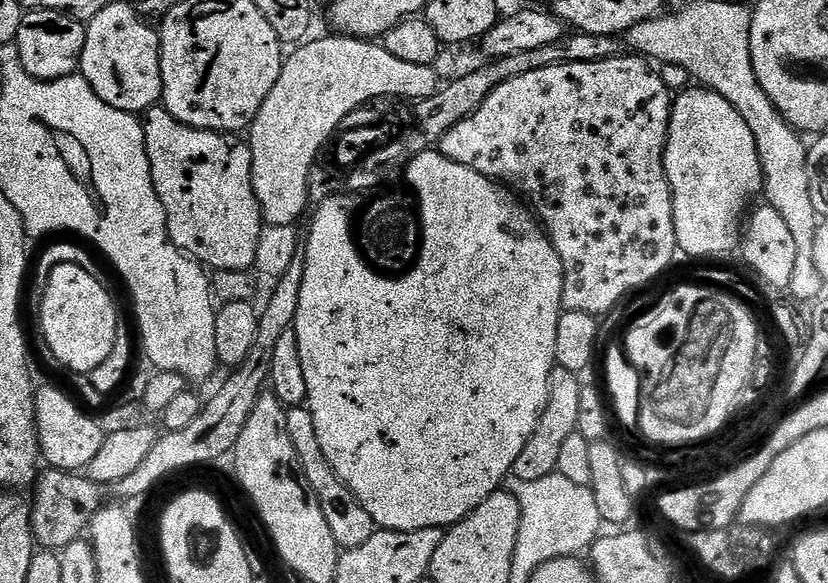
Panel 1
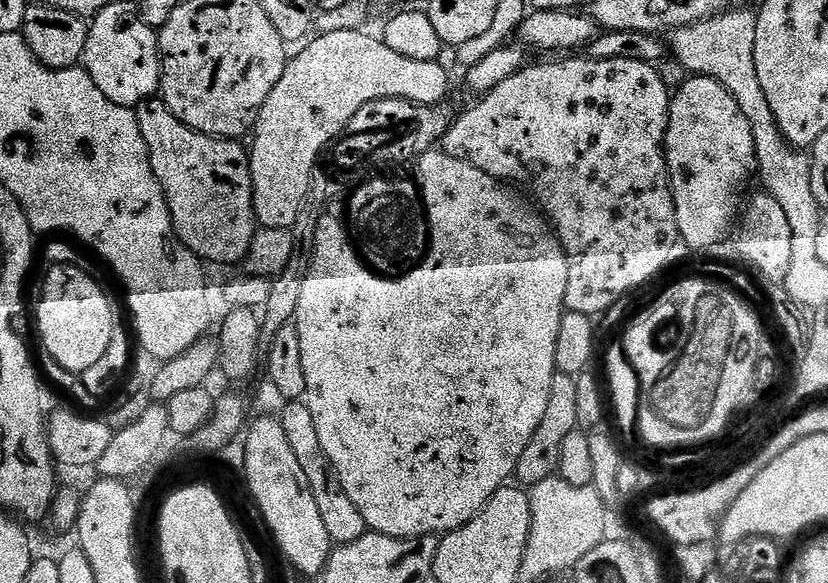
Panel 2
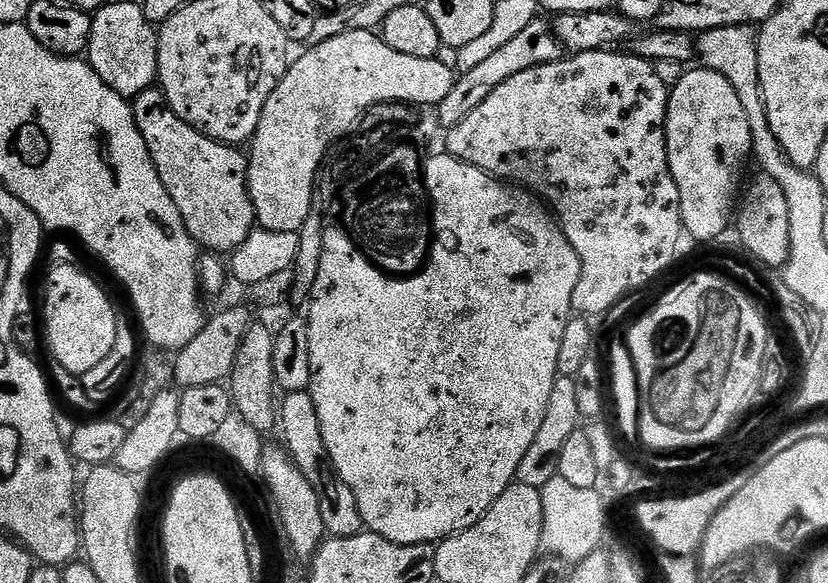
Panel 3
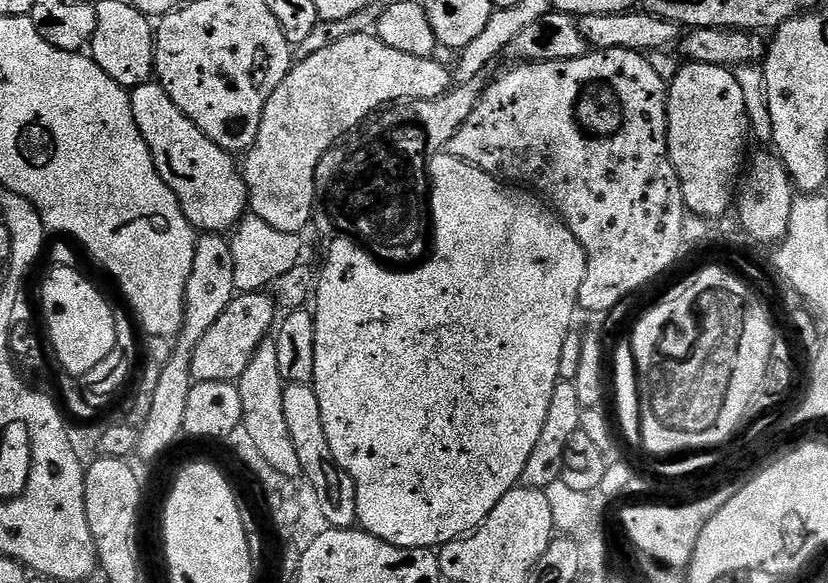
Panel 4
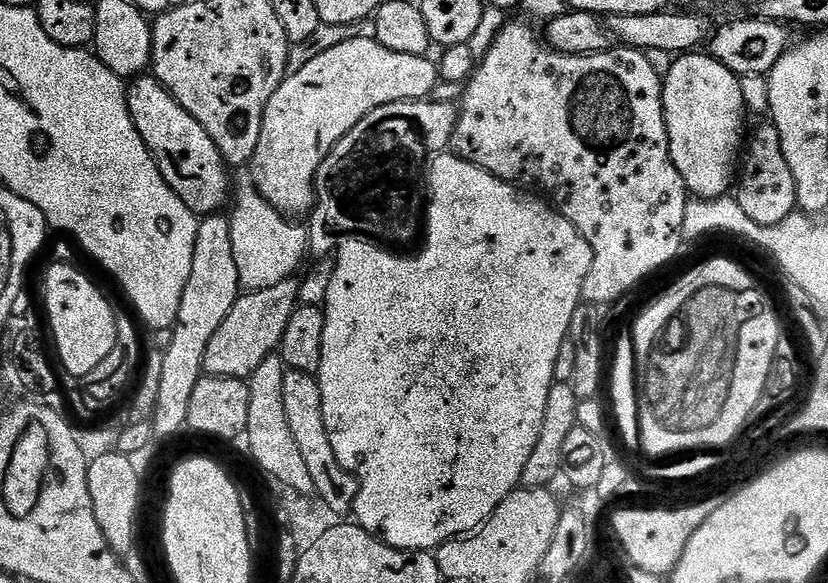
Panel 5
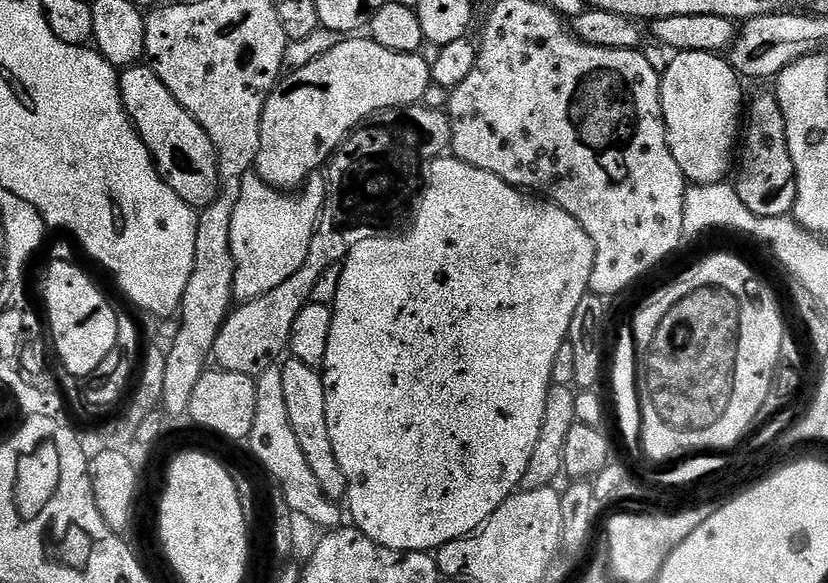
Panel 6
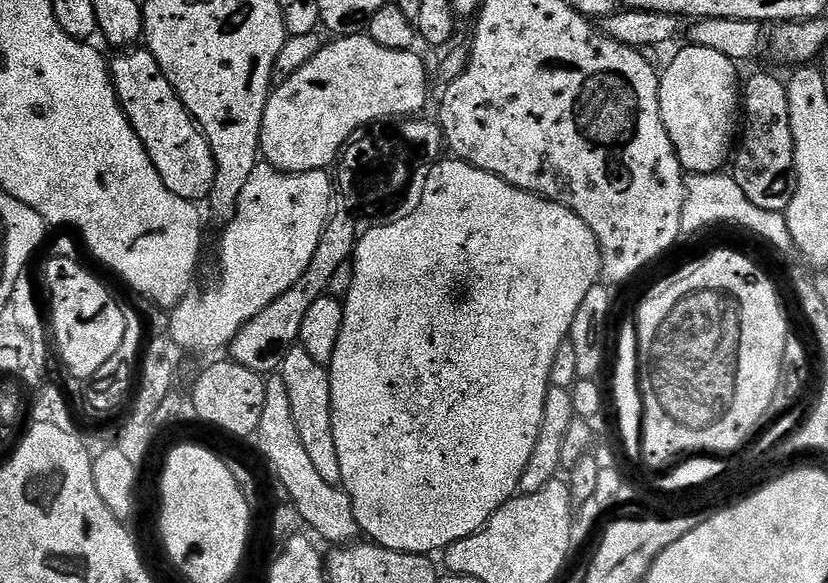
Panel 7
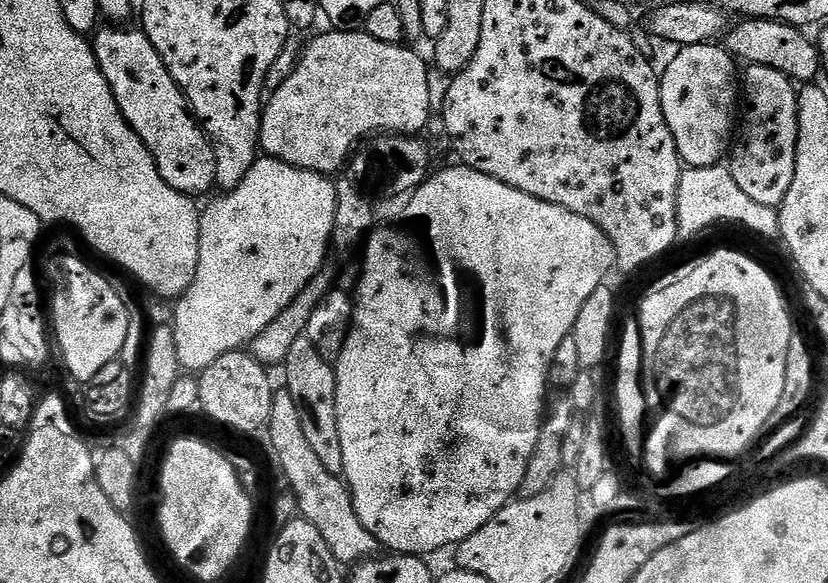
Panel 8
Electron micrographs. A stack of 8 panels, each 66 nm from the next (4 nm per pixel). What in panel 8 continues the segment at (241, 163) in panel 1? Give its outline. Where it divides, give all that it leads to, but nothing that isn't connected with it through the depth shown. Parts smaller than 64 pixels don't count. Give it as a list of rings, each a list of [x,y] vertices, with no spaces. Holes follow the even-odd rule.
[[[104,26],[95,33],[90,47],[98,58],[98,66],[110,82],[110,90],[118,102],[118,110],[128,125],[142,138],[146,150],[158,166],[158,174],[174,190],[193,198],[203,192],[213,191],[216,182],[216,159],[204,129],[200,127],[184,91],[174,82],[166,62],[154,50],[150,38],[142,30],[136,32],[132,26]],[[108,27],[108,28],[104,28]],[[104,28],[104,29],[103,29]]]

